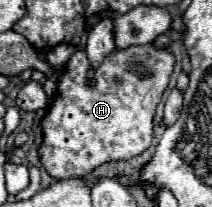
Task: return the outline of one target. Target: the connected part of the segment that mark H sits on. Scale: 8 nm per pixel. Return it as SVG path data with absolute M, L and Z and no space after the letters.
M131 45L127 49L115 49L105 57L105 61L95 69L95 87L87 85L87 71L91 63L87 59L85 49L79 49L71 55L67 65L63 67L57 91L53 95L53 103L47 115L41 121L43 141L39 147L39 159L43 169L55 179L67 177L83 177L103 163L111 161L127 161L145 149L149 149L153 141L153 117L155 107L163 97L163 91L169 85L169 77L175 65L175 57L169 49L159 49L155 45Z

